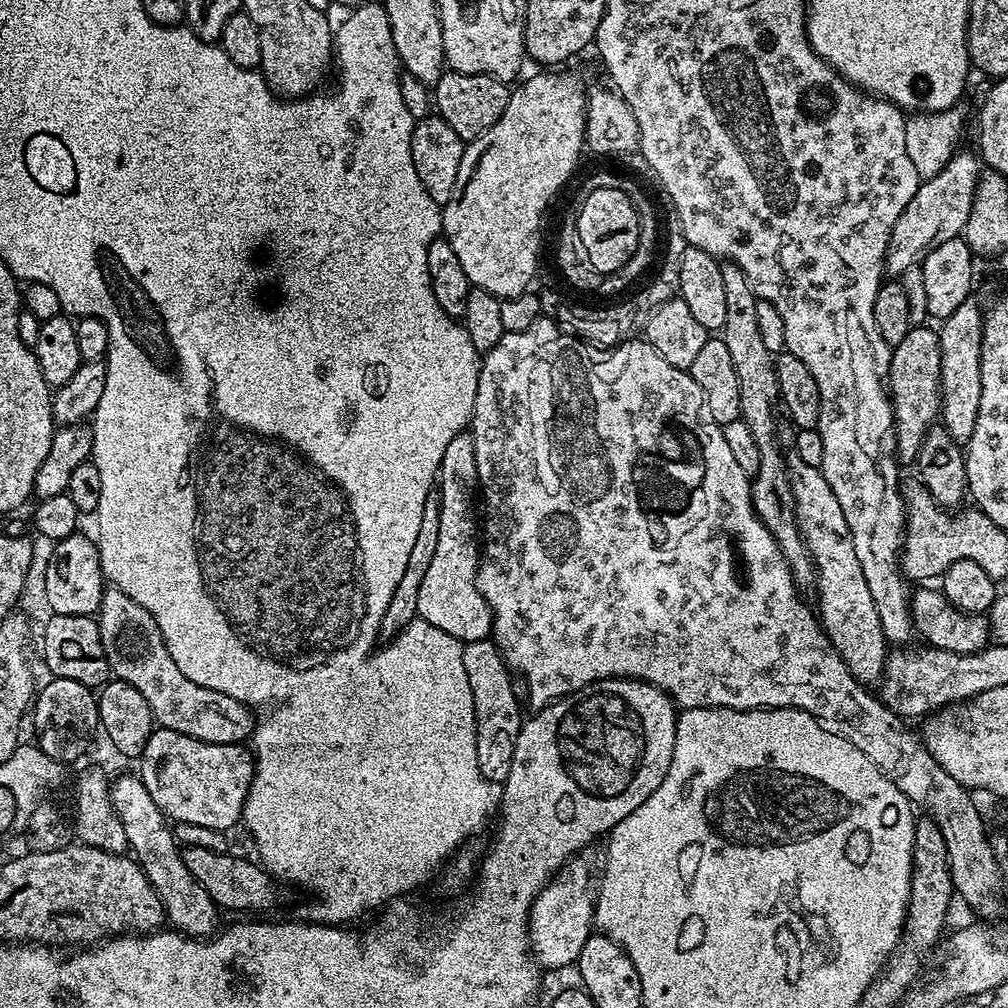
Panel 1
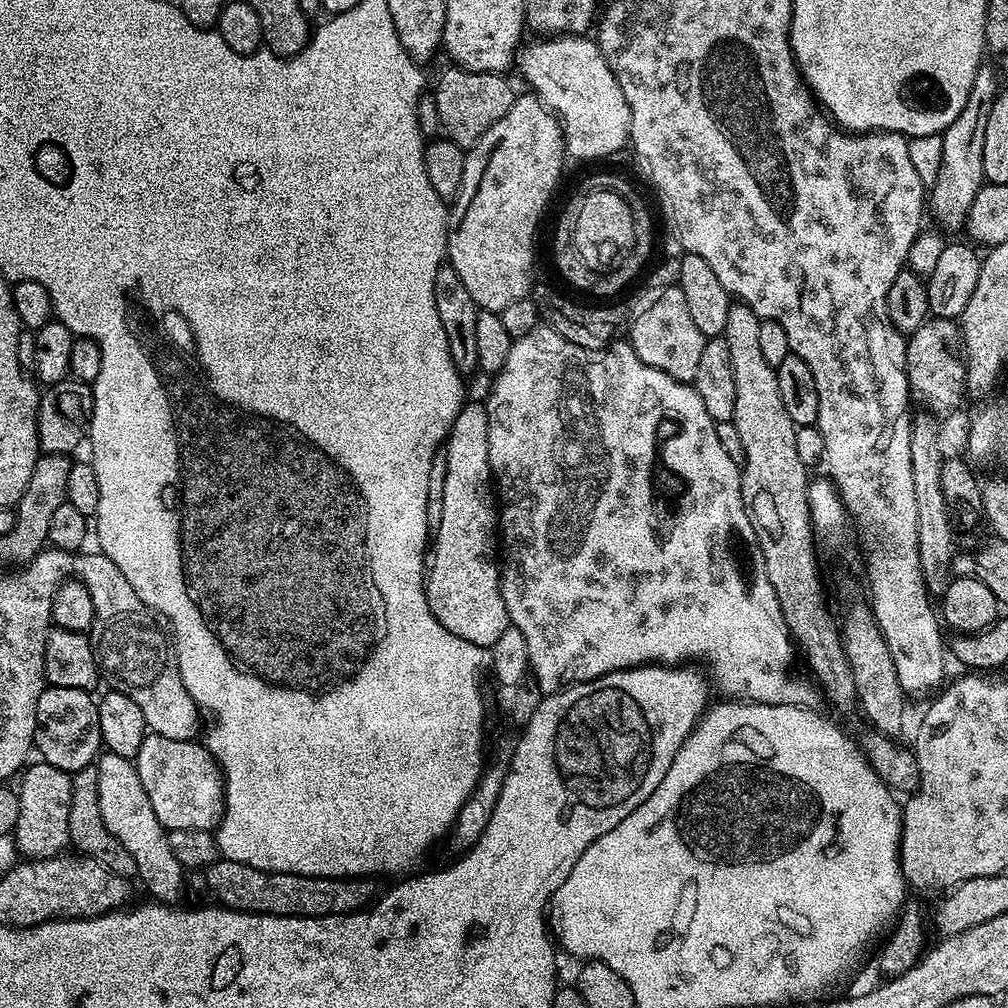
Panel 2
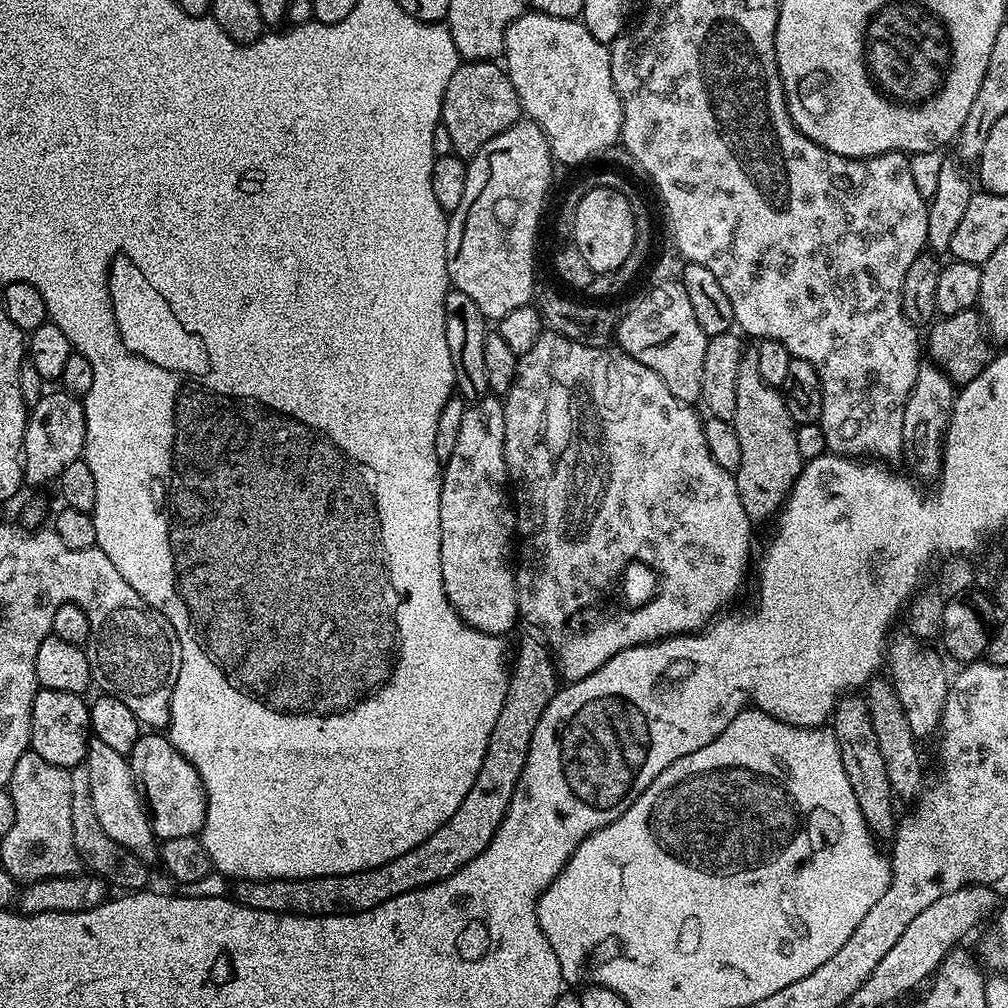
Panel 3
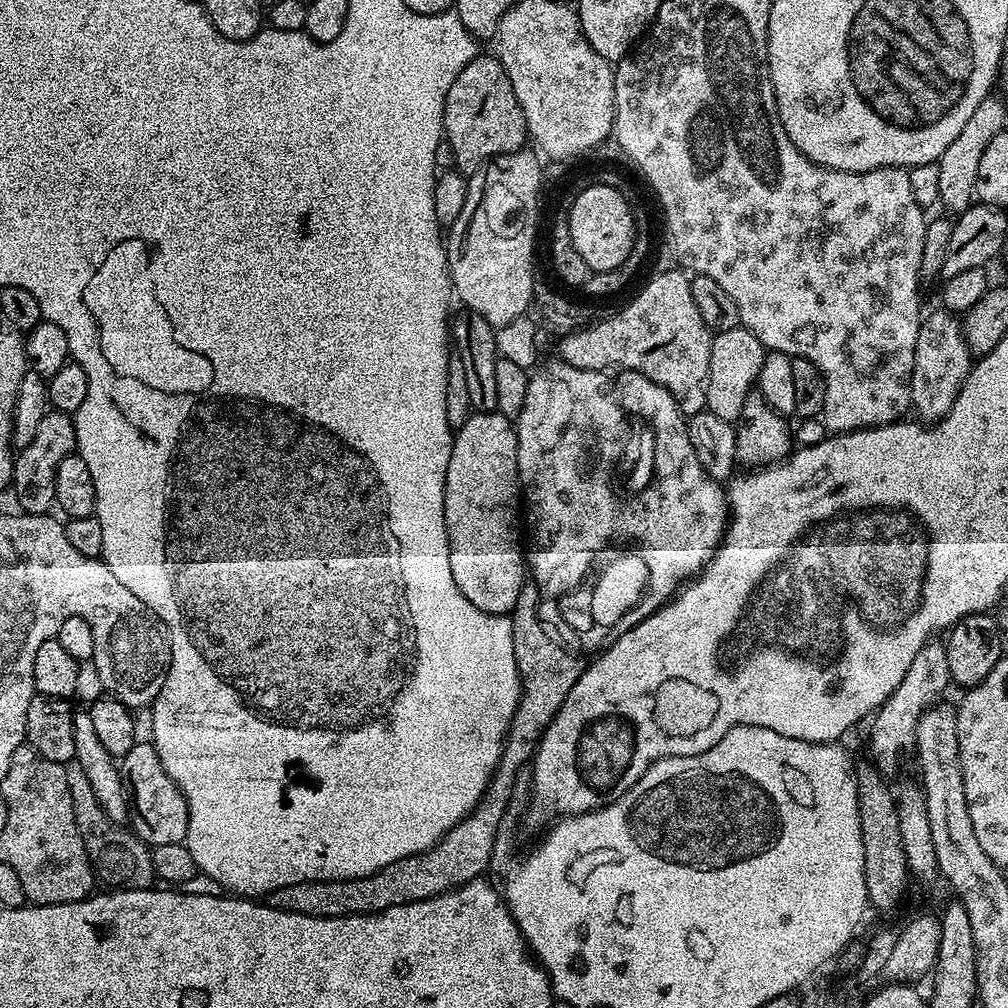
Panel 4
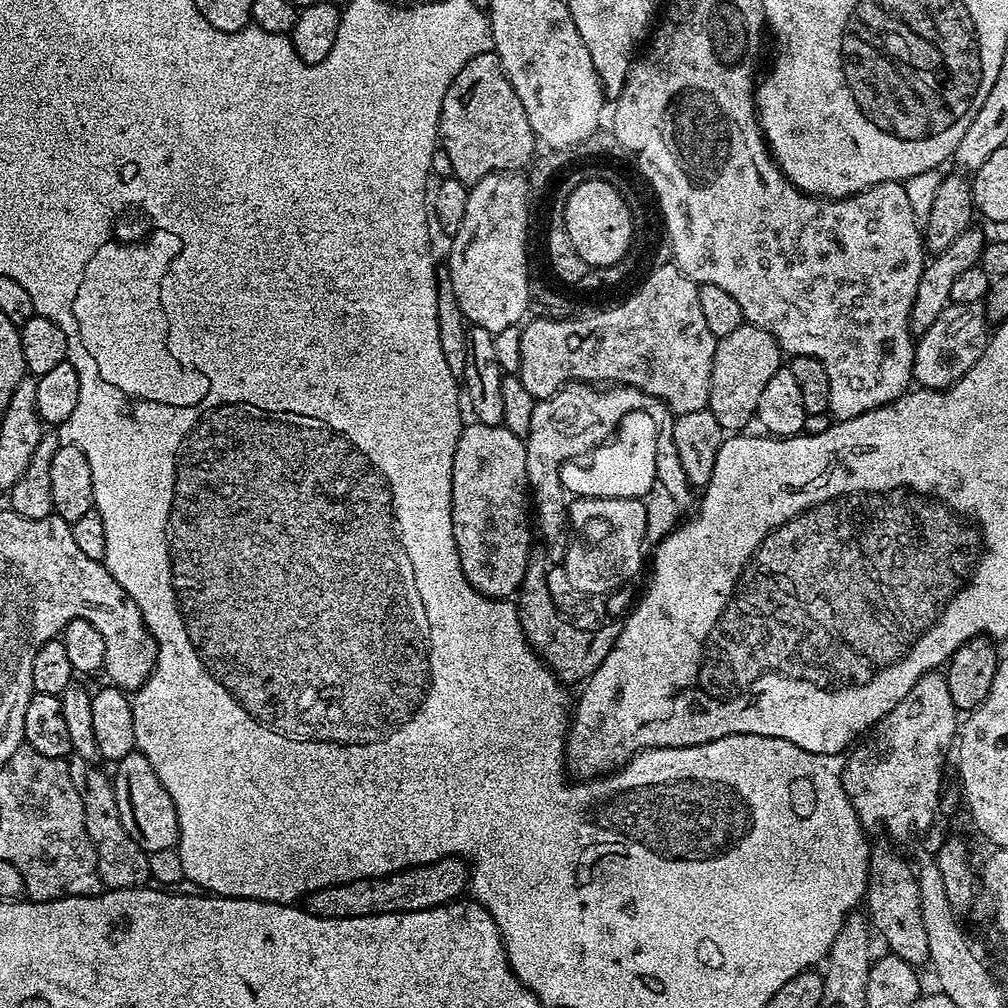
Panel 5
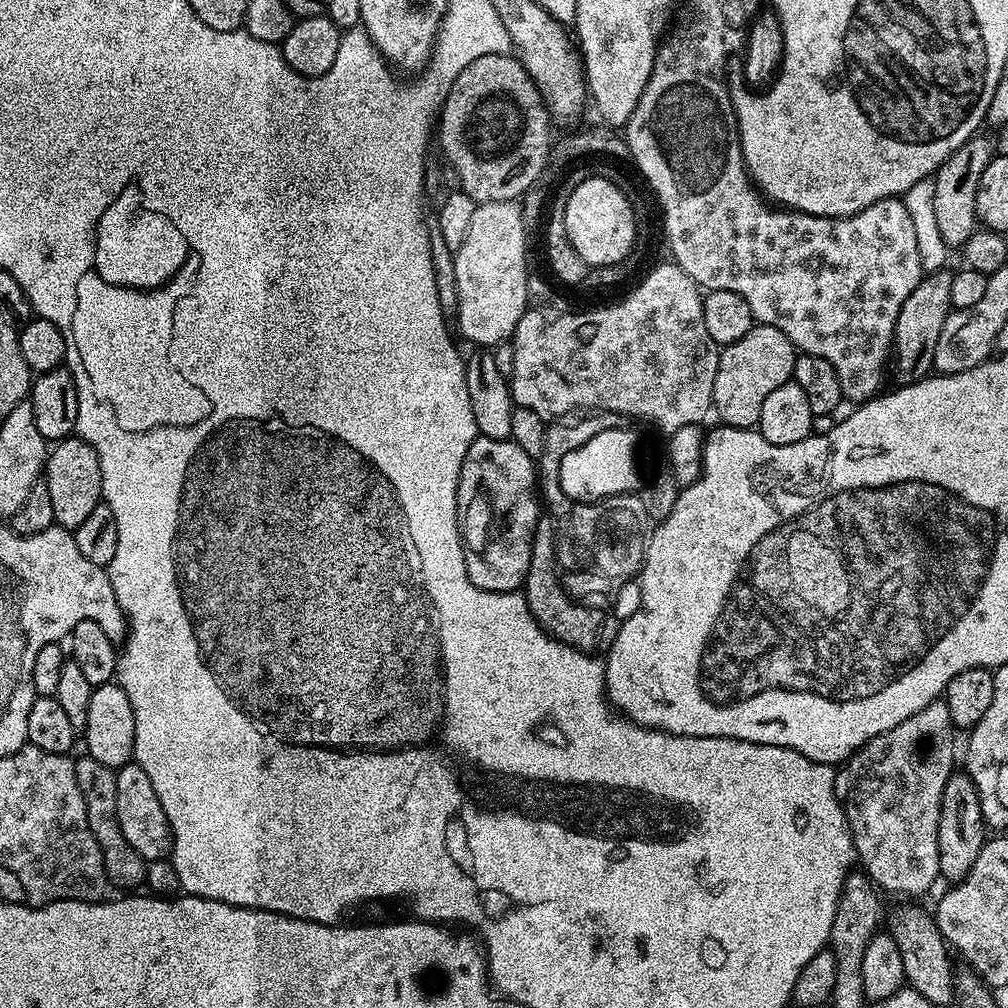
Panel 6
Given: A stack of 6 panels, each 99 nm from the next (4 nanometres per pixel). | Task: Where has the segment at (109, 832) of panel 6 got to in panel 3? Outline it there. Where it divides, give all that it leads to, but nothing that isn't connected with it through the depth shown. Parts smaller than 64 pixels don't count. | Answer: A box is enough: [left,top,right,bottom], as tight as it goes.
[70,763,149,893]

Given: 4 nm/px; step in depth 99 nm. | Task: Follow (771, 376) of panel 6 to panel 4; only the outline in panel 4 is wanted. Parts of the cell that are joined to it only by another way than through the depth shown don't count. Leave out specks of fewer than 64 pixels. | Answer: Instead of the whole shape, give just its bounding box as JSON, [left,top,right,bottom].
[706,326,766,421]

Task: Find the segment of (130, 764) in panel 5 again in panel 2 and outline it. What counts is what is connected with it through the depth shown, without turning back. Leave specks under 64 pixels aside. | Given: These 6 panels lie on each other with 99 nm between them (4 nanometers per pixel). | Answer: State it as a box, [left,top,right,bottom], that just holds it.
[134,734,224,830]

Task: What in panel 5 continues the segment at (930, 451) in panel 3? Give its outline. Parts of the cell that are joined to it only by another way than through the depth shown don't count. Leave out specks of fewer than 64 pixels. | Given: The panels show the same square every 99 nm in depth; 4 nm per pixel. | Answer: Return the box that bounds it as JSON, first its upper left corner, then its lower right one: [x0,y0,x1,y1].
[913,303,990,388]

